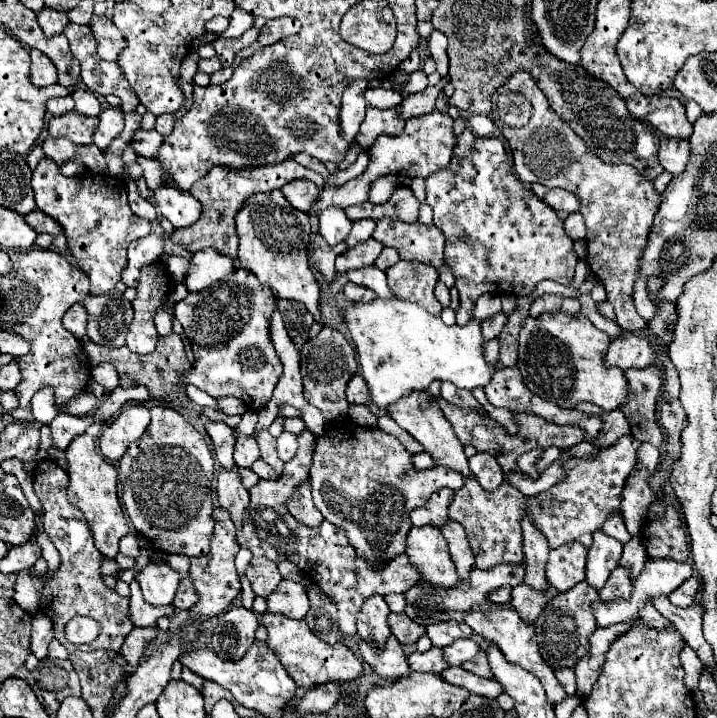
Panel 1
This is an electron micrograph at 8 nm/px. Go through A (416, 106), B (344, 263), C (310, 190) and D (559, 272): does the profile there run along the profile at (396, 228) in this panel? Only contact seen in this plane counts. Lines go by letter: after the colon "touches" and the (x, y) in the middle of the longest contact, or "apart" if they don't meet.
A: apart
B: touches (378, 241)
C: apart
D: touches (444, 240)

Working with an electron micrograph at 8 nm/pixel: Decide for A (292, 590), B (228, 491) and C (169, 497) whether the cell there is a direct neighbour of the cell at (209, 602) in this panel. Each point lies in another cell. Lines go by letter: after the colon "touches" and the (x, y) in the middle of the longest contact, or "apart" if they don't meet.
A: apart
B: touches (228, 514)
C: touches (211, 535)

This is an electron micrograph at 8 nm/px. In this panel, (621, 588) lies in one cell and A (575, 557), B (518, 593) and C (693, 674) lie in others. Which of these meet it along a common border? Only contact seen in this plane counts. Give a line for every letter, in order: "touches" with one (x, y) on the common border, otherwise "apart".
A: apart
B: apart
C: apart

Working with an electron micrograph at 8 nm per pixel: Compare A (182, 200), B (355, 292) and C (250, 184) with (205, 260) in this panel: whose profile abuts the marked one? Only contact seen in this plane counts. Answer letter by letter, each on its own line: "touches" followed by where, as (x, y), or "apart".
A: apart
B: apart
C: touches (217, 251)

